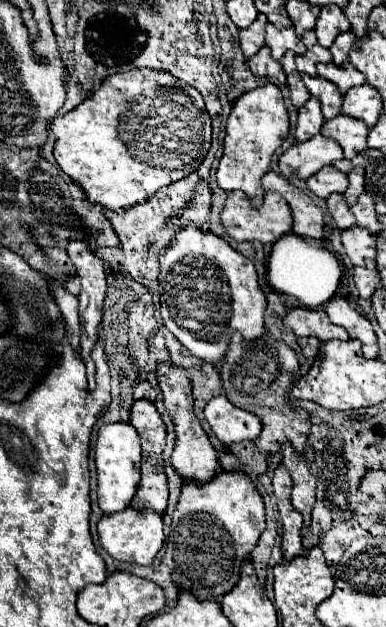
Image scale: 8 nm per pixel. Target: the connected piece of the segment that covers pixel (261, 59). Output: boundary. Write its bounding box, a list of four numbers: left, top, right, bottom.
[249,47,285,85]

